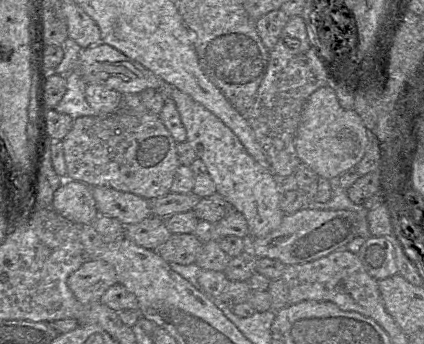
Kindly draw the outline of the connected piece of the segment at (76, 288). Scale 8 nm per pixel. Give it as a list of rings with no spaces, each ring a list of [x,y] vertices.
[[[86,260],[67,279],[68,287],[82,304],[99,301],[117,283],[114,267],[103,260]]]

